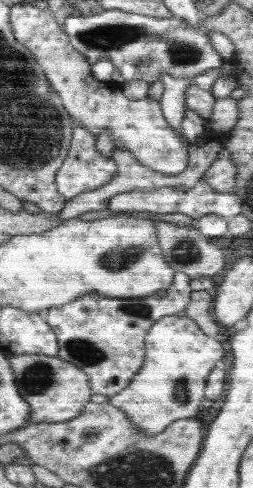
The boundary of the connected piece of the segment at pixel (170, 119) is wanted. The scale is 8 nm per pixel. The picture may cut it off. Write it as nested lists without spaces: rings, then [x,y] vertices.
[[[168,74],[161,75],[159,80],[163,83],[163,94],[159,99],[162,104],[163,115],[167,122],[179,133],[180,137],[185,139],[183,142],[188,146],[190,143],[181,131],[181,123],[187,110],[185,93],[193,80],[190,78],[174,79]]]

